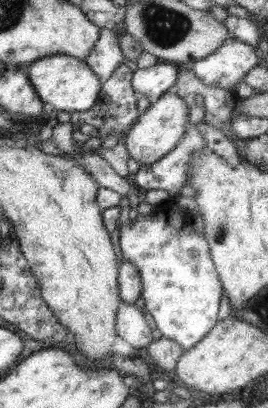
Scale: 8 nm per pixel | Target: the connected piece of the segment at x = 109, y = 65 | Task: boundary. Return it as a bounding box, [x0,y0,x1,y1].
[85,28,124,81]

